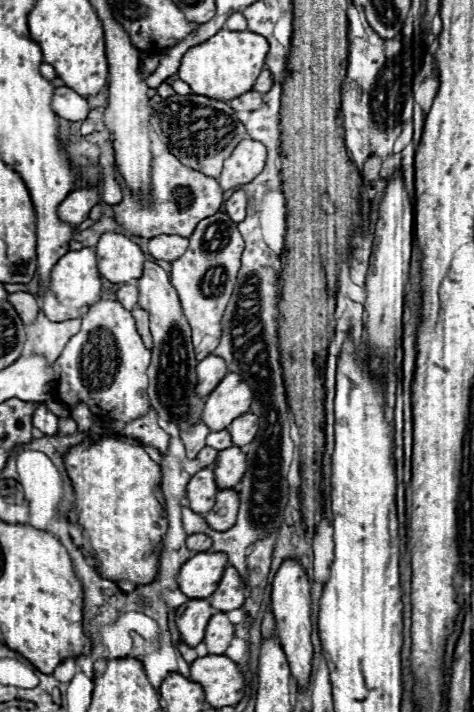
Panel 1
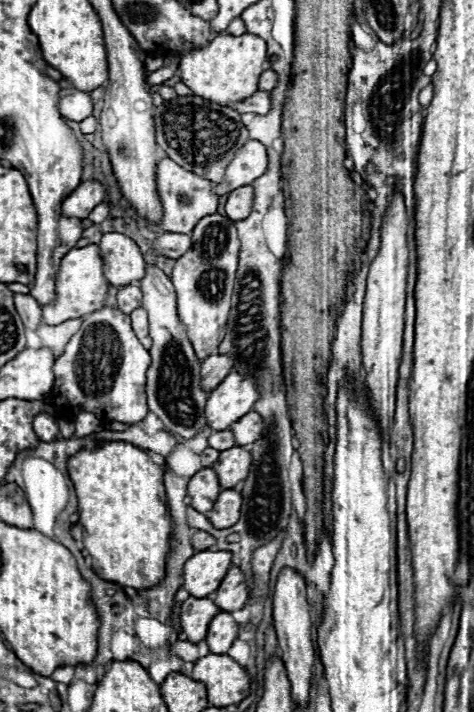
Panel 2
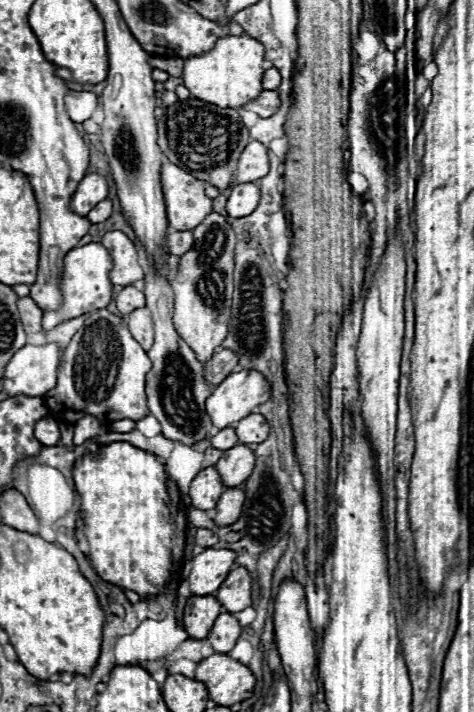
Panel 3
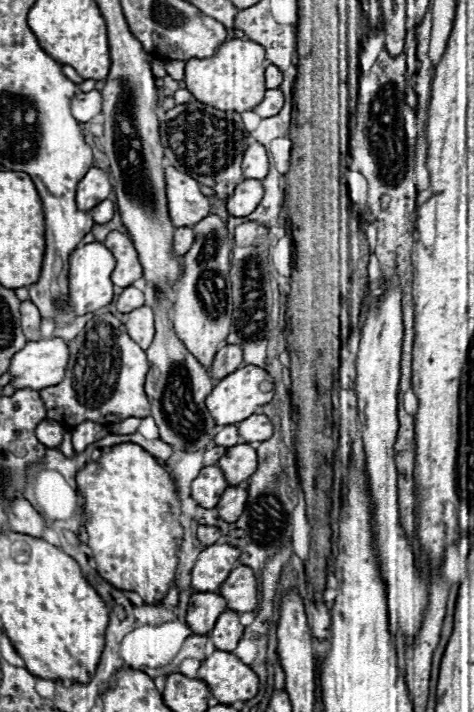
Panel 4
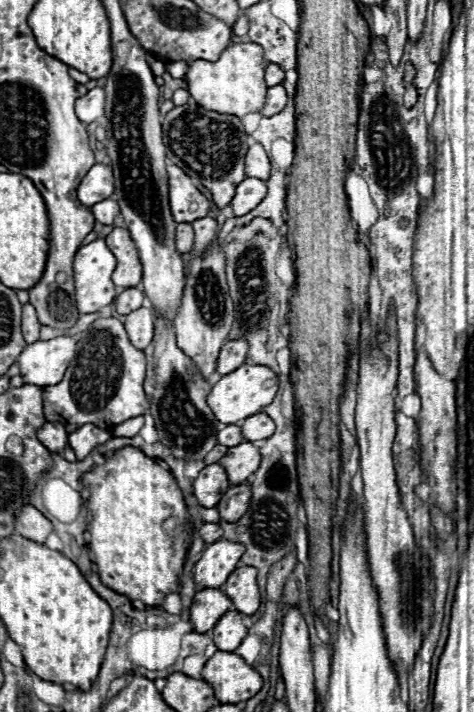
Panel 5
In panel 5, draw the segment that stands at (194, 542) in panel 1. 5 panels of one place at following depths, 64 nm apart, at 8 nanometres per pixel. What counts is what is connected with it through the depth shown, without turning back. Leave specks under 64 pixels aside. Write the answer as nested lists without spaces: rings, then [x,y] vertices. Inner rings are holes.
[[[204,524],[200,530],[198,530],[200,538],[206,542],[206,544],[214,544],[216,540],[222,538],[222,528],[218,524]]]

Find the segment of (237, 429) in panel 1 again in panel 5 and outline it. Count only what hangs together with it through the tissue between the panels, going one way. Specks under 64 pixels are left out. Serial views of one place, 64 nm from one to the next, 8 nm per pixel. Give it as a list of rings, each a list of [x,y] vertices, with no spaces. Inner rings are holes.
[[[254,414],[242,422],[242,436],[248,442],[264,440],[274,434],[274,422],[266,414]]]

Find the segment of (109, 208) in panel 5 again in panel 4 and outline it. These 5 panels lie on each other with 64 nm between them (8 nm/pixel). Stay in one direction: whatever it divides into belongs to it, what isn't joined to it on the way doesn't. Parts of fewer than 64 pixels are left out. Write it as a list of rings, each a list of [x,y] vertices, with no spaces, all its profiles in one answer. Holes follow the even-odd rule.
[[[104,200],[90,210],[90,216],[94,218],[96,224],[106,224],[112,218],[112,214],[114,214],[114,204],[110,200]]]

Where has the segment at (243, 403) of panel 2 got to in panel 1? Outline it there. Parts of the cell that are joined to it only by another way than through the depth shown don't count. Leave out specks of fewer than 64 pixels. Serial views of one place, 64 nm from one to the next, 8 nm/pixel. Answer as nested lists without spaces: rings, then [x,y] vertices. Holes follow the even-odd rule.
[[[226,374],[222,382],[208,394],[206,408],[202,412],[202,422],[212,430],[228,428],[232,420],[246,414],[252,404],[252,390],[246,382],[240,382],[238,374]]]

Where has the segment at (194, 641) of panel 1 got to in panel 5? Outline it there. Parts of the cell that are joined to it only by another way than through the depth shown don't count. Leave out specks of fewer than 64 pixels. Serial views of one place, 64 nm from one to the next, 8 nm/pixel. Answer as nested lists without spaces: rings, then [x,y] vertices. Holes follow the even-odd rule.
[[[214,588],[200,590],[196,592],[194,602],[190,606],[190,622],[196,632],[200,634],[210,632],[220,620],[220,616],[230,608],[232,608],[232,602],[222,590],[214,590]]]

